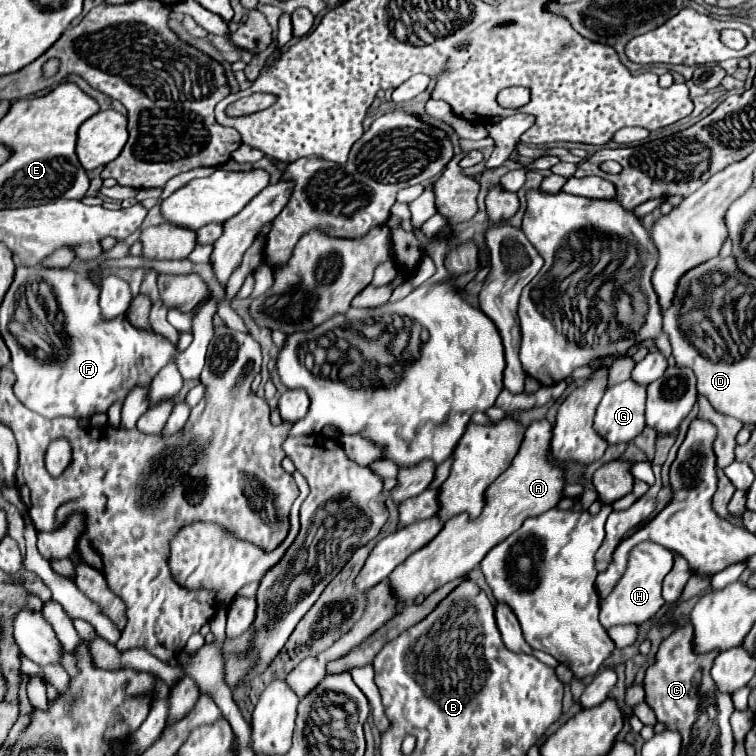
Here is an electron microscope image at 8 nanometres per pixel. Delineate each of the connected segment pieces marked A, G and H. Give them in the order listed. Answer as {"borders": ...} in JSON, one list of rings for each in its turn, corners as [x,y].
{"borders":[[[[547,420],[533,422],[527,428],[525,440],[511,466],[487,488],[483,512],[475,520],[469,520],[465,512],[449,518],[443,530],[425,548],[417,550],[405,560],[405,564],[395,568],[389,580],[395,598],[401,600],[399,608],[411,604],[417,594],[429,596],[431,592],[441,588],[441,584],[447,584],[457,576],[469,574],[475,566],[479,566],[485,554],[501,540],[505,540],[511,532],[515,532],[525,518],[547,512],[549,508],[555,508],[559,504],[565,488],[565,472],[563,468],[549,462],[551,430],[553,426]]],[[[625,380],[605,390],[595,414],[595,430],[609,442],[631,442],[645,428],[645,386]]],[[[655,542],[637,544],[629,554],[627,572],[601,604],[601,624],[605,628],[611,628],[617,624],[641,624],[653,618],[665,606],[665,600],[661,596],[661,584],[663,584],[663,578],[671,572],[671,568],[673,568],[671,550]]]]}

